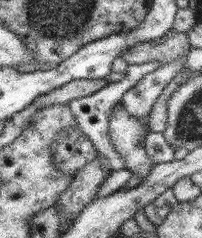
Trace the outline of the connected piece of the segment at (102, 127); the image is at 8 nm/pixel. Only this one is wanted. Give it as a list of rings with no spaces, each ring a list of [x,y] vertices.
[[[158,62],[141,63],[140,65],[129,64],[127,67],[127,74],[122,81],[116,81],[114,83],[108,83],[108,85],[100,88],[96,93],[88,95],[86,97],[80,97],[74,99],[69,103],[69,108],[73,112],[73,116],[76,117],[77,125],[79,128],[93,141],[95,149],[109,161],[108,170],[118,171],[124,169],[124,160],[120,158],[120,154],[114,150],[112,142],[109,138],[109,117],[113,107],[120,103],[123,98],[124,92],[128,91],[131,87],[134,87],[141,77],[156,71],[161,66]]]

